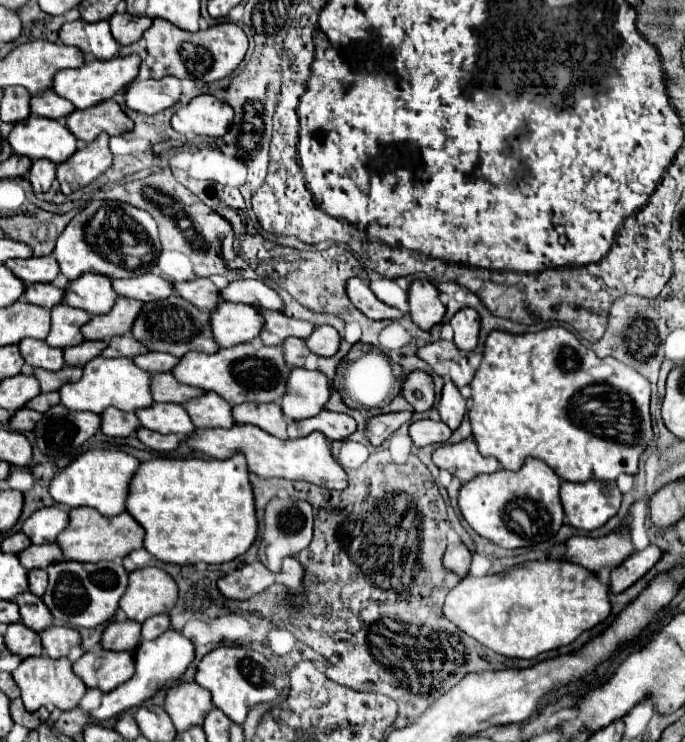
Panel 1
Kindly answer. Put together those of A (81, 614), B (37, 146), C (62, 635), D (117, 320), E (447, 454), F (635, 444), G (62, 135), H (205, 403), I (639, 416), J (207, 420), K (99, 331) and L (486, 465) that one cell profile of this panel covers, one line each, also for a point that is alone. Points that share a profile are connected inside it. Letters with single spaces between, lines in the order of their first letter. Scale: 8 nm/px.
A
B G
C
D K
E L
F I
H J

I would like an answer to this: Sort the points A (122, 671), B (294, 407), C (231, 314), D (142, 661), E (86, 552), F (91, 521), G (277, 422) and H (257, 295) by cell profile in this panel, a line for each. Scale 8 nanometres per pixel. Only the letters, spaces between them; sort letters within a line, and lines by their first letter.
A
B
C
D
E F
G
H

